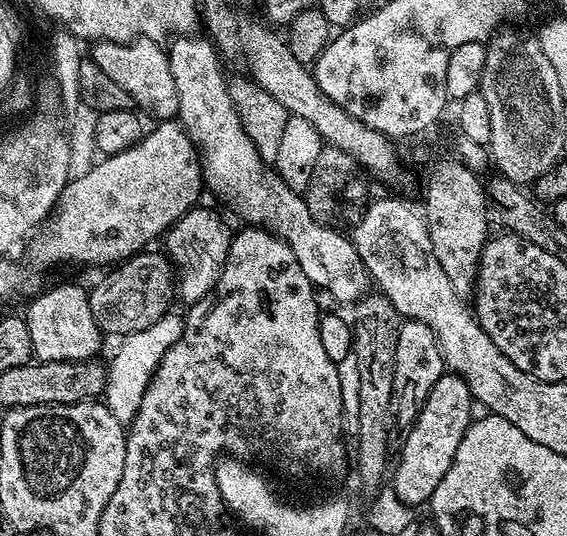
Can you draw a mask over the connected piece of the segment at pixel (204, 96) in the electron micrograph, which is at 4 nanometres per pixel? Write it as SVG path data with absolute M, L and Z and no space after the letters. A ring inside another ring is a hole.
M179 36L170 45L166 52L177 88L177 118L201 155L206 189L228 202L247 221L244 223L269 230L287 242L312 286L332 293L340 304L359 302L368 293L369 275L357 248L344 231L339 231L342 229L318 222L309 212L306 197L291 190L279 173L261 160L227 91L229 78L219 67L221 55L215 43L206 36Z

